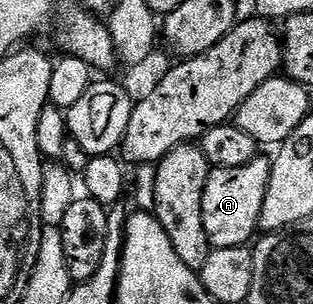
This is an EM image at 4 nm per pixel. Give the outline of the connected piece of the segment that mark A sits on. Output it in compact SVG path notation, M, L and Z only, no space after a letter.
M258 158L247 162L247 166L213 168L210 171L203 190L203 228L207 230L213 248L240 248L258 235L263 198L267 198L267 182L272 169L268 159Z

